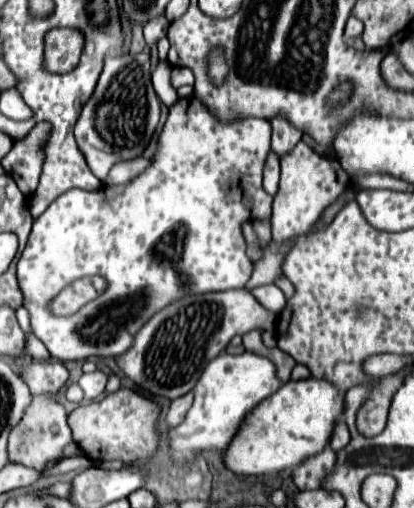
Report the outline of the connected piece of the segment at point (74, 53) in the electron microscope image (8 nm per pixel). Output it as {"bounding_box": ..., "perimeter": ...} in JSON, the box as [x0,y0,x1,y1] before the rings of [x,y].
{"bounding_box":[43,29,83,73],"perimeter":[[[53,29],[45,33],[43,69],[49,73],[69,73],[79,63],[83,43],[83,33],[73,29]]]}

